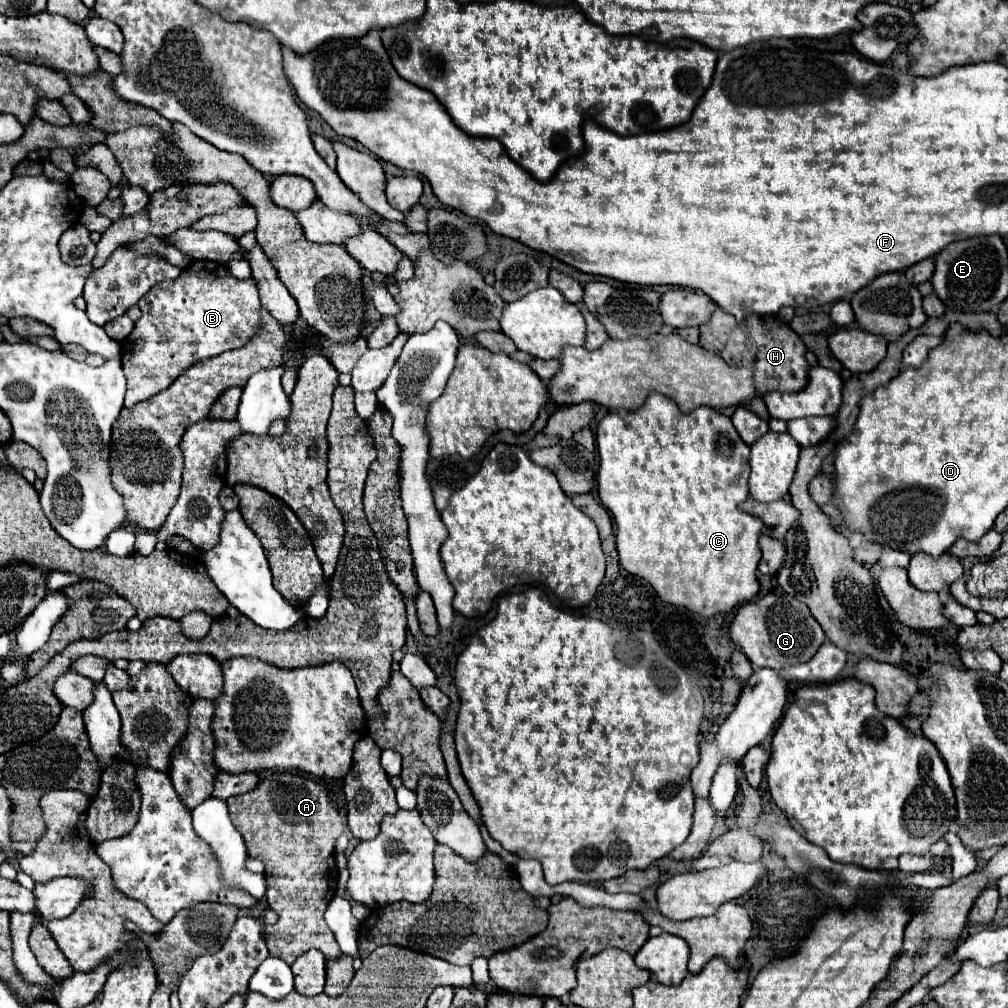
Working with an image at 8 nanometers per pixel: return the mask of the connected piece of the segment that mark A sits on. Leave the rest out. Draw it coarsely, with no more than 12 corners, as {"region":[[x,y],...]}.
{"region":[[275,771],[229,815],[265,863],[269,955],[341,949],[323,913],[345,823],[327,789]]}

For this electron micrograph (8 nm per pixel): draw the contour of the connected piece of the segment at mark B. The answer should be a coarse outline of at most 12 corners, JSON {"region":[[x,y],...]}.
{"region":[[191,261],[141,297],[125,407],[261,325],[255,279]]}

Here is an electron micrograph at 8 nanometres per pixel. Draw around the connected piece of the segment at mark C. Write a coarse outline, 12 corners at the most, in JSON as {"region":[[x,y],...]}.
{"region":[[665,395],[597,427],[621,567],[701,617],[759,593],[749,447]]}

